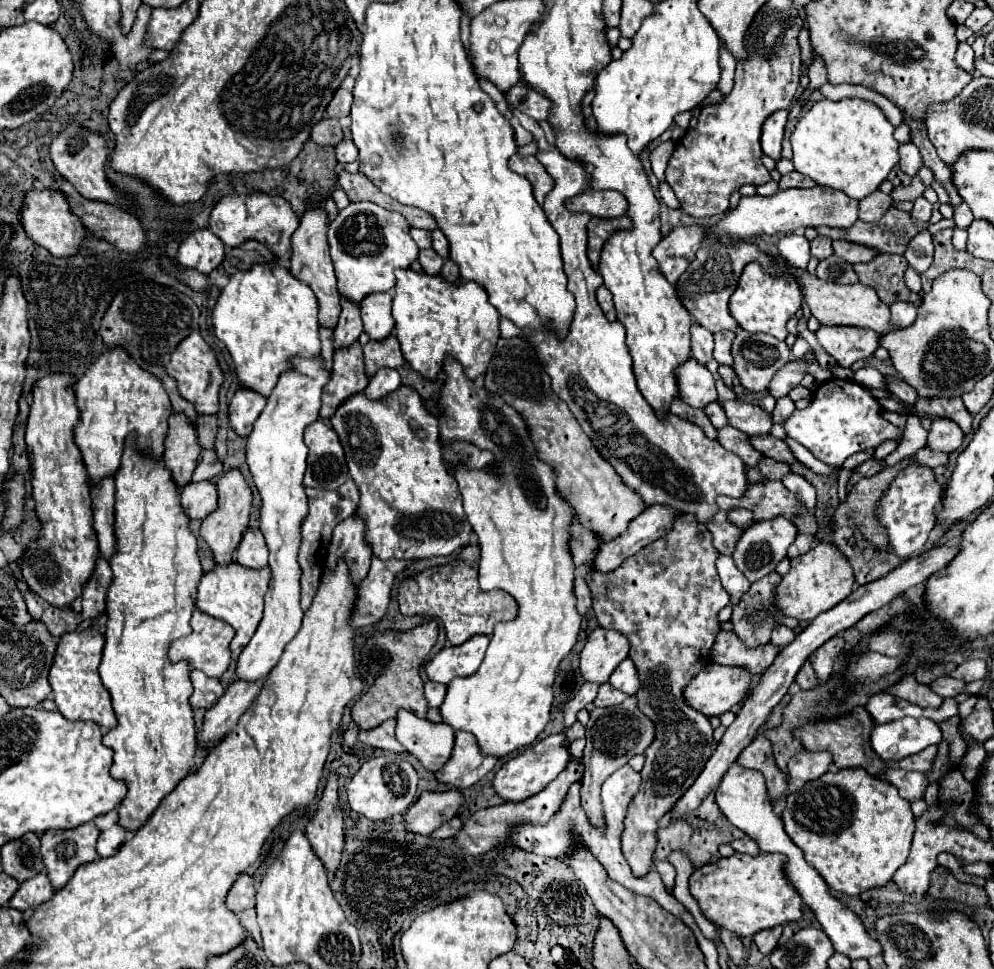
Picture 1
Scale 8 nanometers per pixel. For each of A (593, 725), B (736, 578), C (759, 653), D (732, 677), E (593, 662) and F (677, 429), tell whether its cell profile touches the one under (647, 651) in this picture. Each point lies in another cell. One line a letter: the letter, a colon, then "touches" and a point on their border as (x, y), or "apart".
A: touches (649, 718)
B: touches (720, 579)
C: touches (711, 646)
D: touches (683, 695)
E: touches (620, 633)
F: touches (695, 516)

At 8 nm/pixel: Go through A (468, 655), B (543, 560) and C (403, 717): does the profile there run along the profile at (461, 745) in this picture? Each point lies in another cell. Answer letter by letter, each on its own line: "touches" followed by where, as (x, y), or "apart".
A: apart
B: touches (476, 744)
C: touches (449, 755)

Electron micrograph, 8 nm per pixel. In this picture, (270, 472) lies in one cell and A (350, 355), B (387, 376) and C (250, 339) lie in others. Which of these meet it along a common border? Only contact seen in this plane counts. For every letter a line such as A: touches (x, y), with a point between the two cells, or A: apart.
A: touches (321, 393)
B: apart
C: touches (275, 385)

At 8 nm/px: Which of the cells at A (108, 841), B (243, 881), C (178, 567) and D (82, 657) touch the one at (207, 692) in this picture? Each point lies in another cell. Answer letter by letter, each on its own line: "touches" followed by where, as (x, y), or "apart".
A: apart
B: apart
C: touches (192, 689)
D: apart

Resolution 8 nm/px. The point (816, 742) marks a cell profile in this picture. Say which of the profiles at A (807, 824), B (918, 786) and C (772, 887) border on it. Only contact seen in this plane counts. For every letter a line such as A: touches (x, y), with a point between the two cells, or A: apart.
A: touches (863, 768)
B: touches (884, 769)
C: apart

